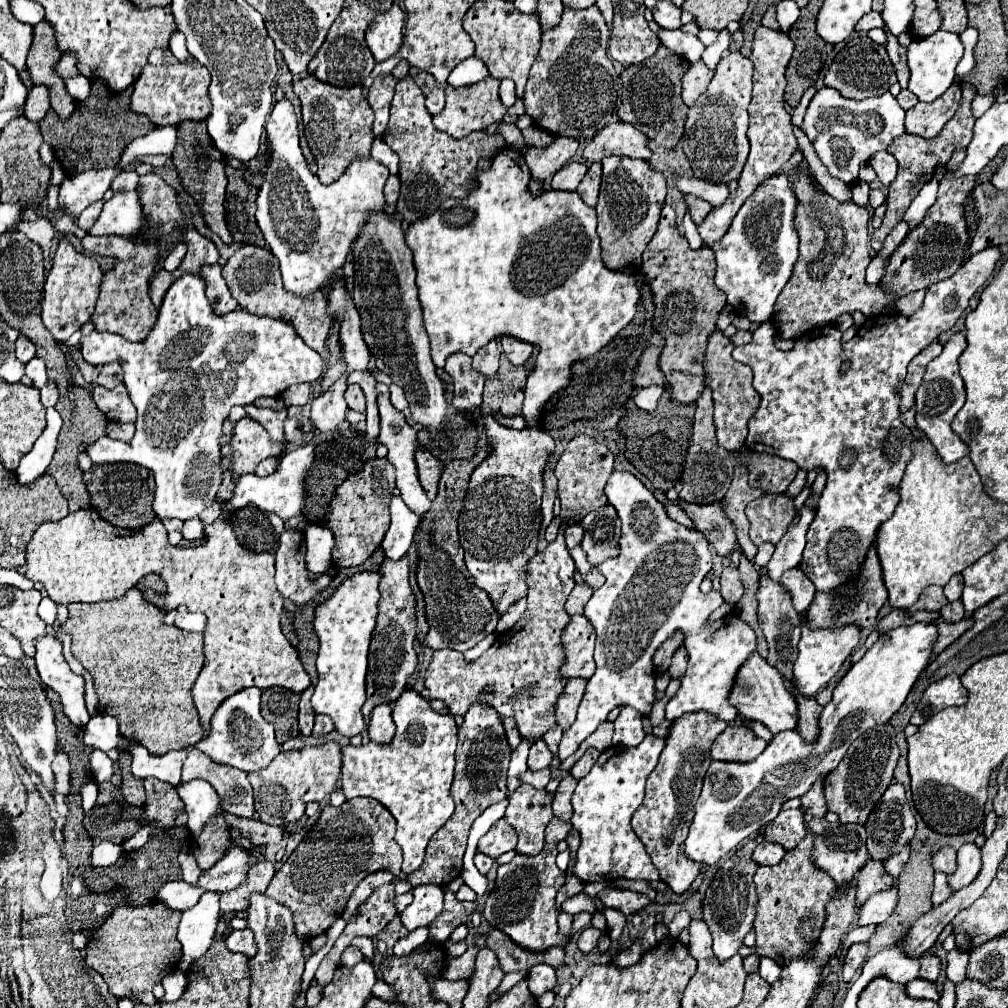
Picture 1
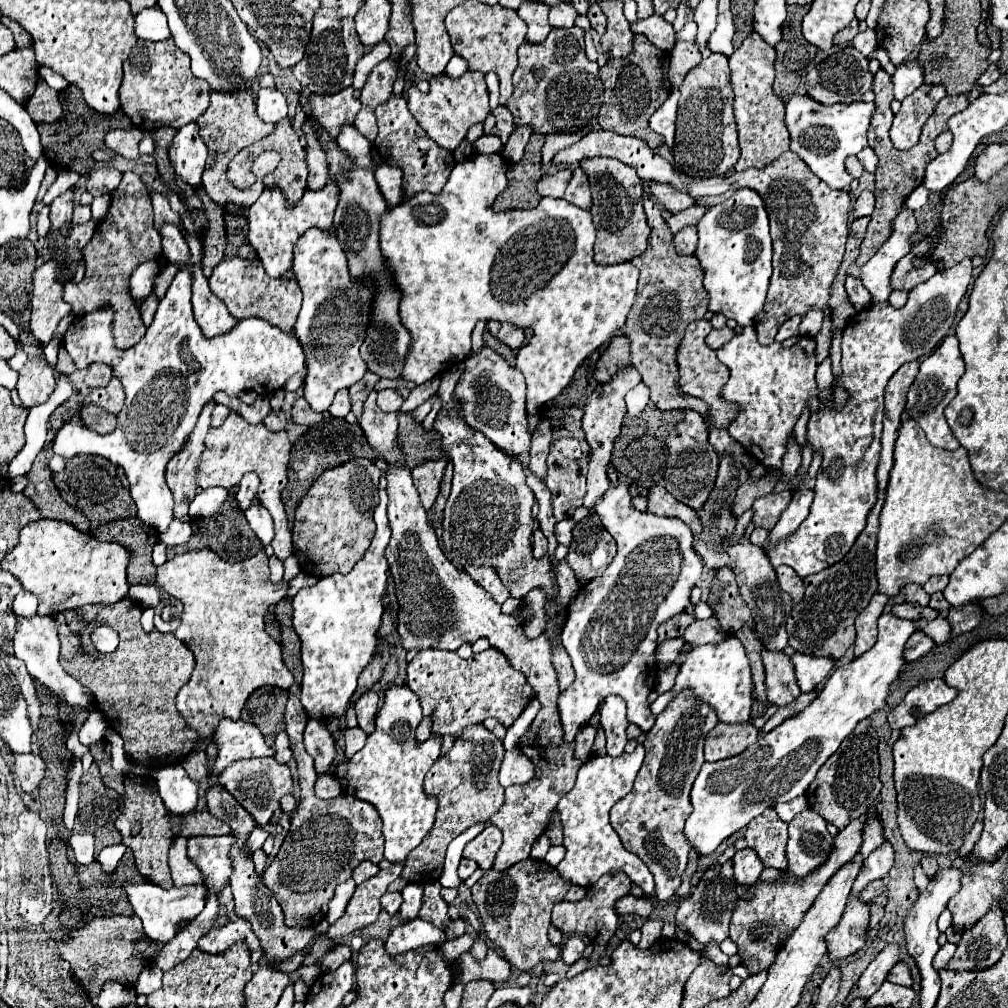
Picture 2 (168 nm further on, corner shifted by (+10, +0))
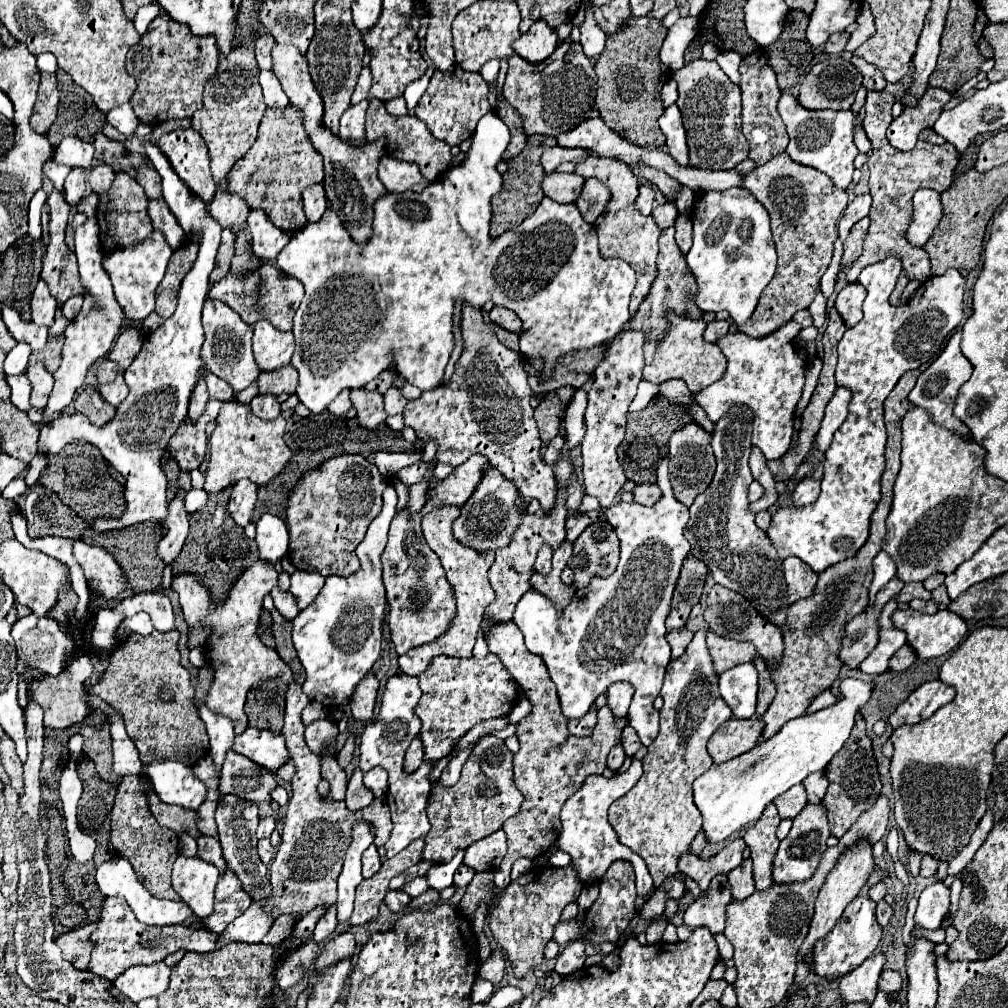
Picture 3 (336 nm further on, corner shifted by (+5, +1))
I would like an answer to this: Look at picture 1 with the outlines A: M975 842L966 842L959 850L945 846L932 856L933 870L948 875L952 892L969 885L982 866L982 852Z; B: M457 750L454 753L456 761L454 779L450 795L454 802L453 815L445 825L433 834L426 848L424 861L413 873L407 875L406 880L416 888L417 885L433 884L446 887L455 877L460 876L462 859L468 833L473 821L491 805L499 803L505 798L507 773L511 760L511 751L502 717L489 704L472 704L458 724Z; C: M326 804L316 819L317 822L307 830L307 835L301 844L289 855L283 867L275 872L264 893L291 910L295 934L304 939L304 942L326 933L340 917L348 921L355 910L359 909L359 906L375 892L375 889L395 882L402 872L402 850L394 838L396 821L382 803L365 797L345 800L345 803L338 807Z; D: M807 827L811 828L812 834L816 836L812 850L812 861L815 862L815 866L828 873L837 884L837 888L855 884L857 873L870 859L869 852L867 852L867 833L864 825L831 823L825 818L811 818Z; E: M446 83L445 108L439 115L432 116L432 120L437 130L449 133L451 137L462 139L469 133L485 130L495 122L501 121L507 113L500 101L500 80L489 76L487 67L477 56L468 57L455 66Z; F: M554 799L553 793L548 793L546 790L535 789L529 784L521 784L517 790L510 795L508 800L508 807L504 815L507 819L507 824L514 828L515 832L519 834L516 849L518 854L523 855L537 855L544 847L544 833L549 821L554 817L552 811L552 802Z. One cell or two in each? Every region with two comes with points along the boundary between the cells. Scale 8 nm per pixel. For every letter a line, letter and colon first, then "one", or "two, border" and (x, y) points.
A: two, border (957, 850), (955, 869), (948, 876)
B: one
C: two, border (396, 879), (388, 870), (377, 870), (367, 874), (347, 899), (342, 916)
D: one
E: two, border (488, 76), (472, 84), (457, 88), (447, 84)
F: one

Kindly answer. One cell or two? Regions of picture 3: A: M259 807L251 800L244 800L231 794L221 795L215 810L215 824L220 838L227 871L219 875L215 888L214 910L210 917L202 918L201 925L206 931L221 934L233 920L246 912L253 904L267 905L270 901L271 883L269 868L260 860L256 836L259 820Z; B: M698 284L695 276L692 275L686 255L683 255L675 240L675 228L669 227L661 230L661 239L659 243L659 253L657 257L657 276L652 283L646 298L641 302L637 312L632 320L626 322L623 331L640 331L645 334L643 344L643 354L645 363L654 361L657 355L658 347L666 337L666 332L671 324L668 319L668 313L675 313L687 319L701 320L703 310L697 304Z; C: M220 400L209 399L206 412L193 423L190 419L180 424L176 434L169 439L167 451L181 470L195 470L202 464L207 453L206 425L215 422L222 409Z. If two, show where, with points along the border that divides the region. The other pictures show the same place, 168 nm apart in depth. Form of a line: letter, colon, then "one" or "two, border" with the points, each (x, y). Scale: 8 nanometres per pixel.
A: two, border (228, 870), (241, 883), (241, 888), (254, 903)
B: one
C: one

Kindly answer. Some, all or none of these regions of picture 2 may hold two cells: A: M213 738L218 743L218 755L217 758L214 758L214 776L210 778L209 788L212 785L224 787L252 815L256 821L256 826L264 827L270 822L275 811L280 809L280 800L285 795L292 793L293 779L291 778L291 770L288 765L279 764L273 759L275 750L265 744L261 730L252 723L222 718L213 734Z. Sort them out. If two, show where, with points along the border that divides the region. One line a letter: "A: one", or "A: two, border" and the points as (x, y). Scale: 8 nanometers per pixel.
A: two, border (272, 757), (252, 757), (234, 760), (213, 781), (210, 781)

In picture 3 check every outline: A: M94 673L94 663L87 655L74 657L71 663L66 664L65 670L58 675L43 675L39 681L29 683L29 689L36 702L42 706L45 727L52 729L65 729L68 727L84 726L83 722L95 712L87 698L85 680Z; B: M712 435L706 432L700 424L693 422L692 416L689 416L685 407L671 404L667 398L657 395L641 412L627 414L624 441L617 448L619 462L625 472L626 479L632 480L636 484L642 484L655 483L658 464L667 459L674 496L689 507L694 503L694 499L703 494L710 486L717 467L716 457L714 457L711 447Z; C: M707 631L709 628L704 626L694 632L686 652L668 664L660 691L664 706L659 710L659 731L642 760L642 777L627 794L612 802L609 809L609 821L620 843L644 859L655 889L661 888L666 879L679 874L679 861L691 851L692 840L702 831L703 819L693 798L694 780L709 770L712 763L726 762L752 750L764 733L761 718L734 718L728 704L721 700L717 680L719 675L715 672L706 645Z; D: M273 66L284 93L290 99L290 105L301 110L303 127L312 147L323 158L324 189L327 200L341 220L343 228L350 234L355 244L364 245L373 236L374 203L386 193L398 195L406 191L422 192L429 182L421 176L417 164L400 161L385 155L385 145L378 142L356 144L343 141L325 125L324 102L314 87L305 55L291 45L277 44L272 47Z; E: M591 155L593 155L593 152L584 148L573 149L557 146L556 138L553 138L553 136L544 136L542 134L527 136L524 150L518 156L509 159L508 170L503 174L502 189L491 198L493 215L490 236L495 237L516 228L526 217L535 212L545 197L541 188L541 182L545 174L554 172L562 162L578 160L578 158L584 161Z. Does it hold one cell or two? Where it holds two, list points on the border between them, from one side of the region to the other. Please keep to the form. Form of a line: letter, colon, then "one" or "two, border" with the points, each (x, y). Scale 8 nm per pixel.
A: one
B: two, border (692, 422), (689, 421), (679, 427), (669, 436), (666, 444), (667, 458)
C: two, border (731, 717), (726, 719), (706, 742), (707, 754), (713, 762)
D: two, border (384, 154), (379, 160), (377, 175), (387, 192)
E: two, border (556, 146), (547, 147), (540, 156), (539, 161), (545, 173)

